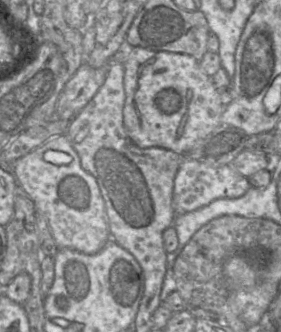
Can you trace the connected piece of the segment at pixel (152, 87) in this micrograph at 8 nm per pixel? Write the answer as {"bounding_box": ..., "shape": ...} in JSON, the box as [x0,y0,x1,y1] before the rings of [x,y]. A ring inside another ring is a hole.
{"bounding_box":[124,46,225,155],"shape":[[[134,46],[124,70],[124,127],[138,147],[161,147],[185,155],[221,124],[225,106],[218,89],[192,56]]]}

